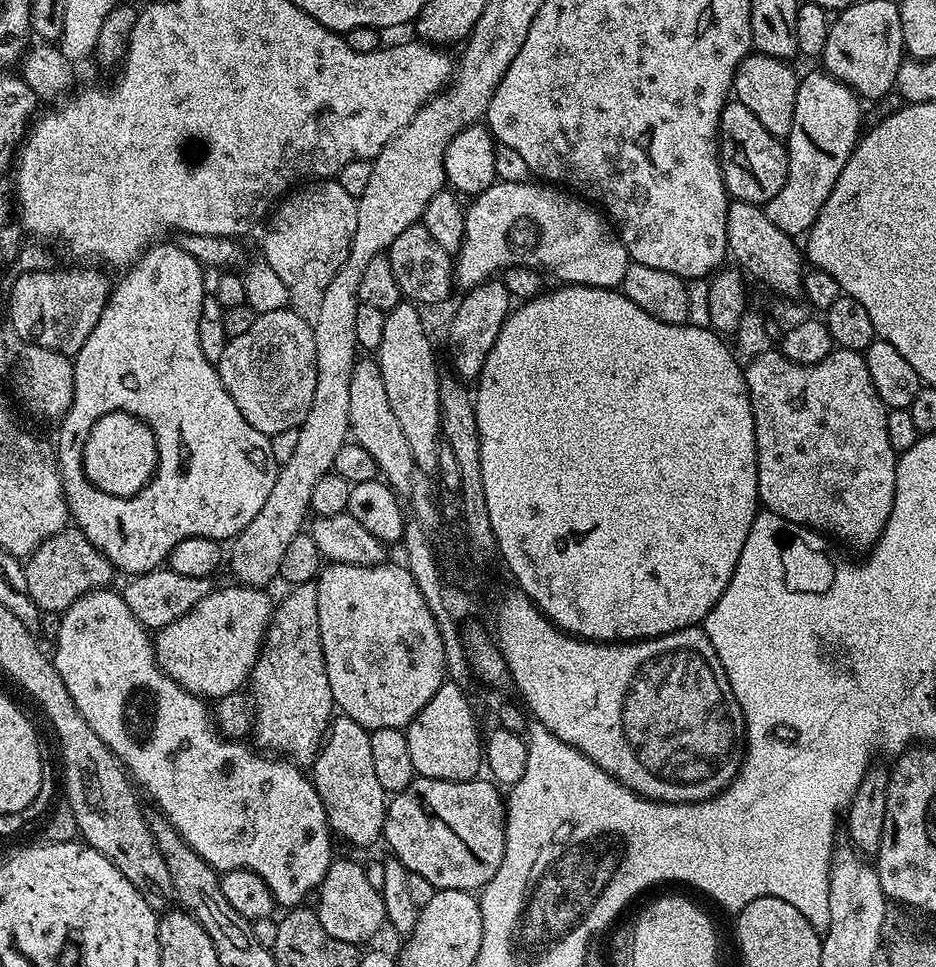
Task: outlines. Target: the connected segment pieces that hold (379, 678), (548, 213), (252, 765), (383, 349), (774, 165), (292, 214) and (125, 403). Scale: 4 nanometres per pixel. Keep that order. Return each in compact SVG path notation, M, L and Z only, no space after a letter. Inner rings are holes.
M325 563L321 567L320 575L316 577L316 589L318 590L318 630L320 631L320 641L322 642L322 654L326 662L326 678L330 678L330 694L333 705L343 715L354 718L362 727L369 730L378 728L403 728L407 729L413 718L434 698L434 694L440 689L440 685L445 683L444 652L442 638L439 636L438 626L435 624L434 616L430 612L430 607L426 604L421 590L419 590L414 578L406 569L403 563L391 564L334 564Z
M497 182L467 205L464 214L464 241L460 251L454 256L455 283L467 290L486 283L506 268L520 265L537 268L548 274L553 272L560 279L557 281L564 284L619 289L623 285L630 257L615 227L606 222L605 217L594 210L587 199L548 182L532 183Z
M97 588L95 592L88 592L82 598L78 598L78 602L74 602L63 612L61 629L58 630L54 639L56 656L54 652L51 657L52 665L58 670L62 682L66 682L66 690L70 690L70 698L74 698L74 706L78 706L82 718L86 718L86 722L90 722L90 730L94 730L94 734L98 734L98 738L102 738L102 742L106 742L108 749L120 759L129 777L139 785L142 792L142 787L144 787L143 795L145 797L148 795L160 807L157 809L167 816L168 821L178 830L178 834L182 834L185 842L210 867L221 874L239 868L257 872L270 886L277 905L288 910L303 905L307 901L304 899L311 892L313 895L319 889L321 882L326 878L328 867L331 866L334 859L334 853L332 853L334 833L331 825L328 824L328 814L324 809L322 798L316 787L312 785L309 773L301 765L287 758L277 758L275 755L261 754L259 751L252 752L251 743L249 743L250 745L244 744L248 742L229 740L221 735L214 723L214 716L209 705L193 692L187 692L177 680L170 678L160 669L160 665L156 662L156 646L149 629L140 624L138 618L134 618L134 614L130 612L130 606L126 606L123 595L119 591L112 591L108 588Z
M402 302L386 313L384 321L386 330L382 330L382 342L378 349L378 363L381 370L382 383L386 386L386 395L390 407L410 442L410 451L414 462L424 473L432 474L440 467L440 450L442 433L440 431L440 378L441 369L436 369L436 352L432 349L432 340L424 329L424 320L420 317L421 309L412 302Z
M729 99L720 115L720 165L724 184L732 200L761 206L768 204L786 182L788 149L779 136L770 134L748 107L738 99Z
M326 178L314 180L287 193L275 207L267 221L262 250L263 261L288 287L308 286L323 289L341 268L350 250L357 226L357 199L344 190L338 180Z
M164 242L153 243L148 251L143 252L139 260L121 275L124 277L118 282L115 281L112 292L108 295L106 310L102 310L102 318L98 318L98 326L94 326L94 330L90 330L90 338L86 338L82 350L78 350L78 354L74 357L72 365L74 398L70 410L58 424L58 428L60 428L58 463L71 523L80 528L82 534L86 534L86 538L90 538L92 545L111 562L113 569L120 571L121 568L122 571L128 572L127 574L153 572L154 569L161 567L174 550L174 546L178 546L178 542L182 542L187 536L201 536L221 542L231 541L243 528L250 526L250 522L254 522L254 514L258 514L258 510L262 510L262 505L266 503L266 498L270 498L270 490L274 487L274 478L278 471L271 439L266 434L262 434L262 430L254 430L254 426L250 426L250 422L246 422L246 418L242 418L242 410L238 410L238 406L234 406L234 398L230 398L226 386L222 386L216 365L206 358L206 354L202 354L202 346L198 346L198 314L202 314L202 302L206 295L206 289L204 289L205 269L186 250L180 248L178 243L160 243ZM111 412L128 412L130 415L136 416L142 423L148 424L157 440L156 473L149 483L134 496L116 497L114 494L104 493L102 489L96 488L84 473L83 448L87 436L90 434L91 427L103 415Z

